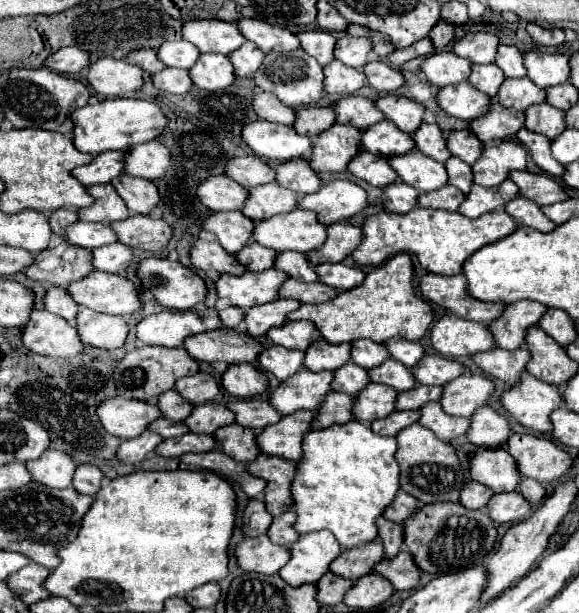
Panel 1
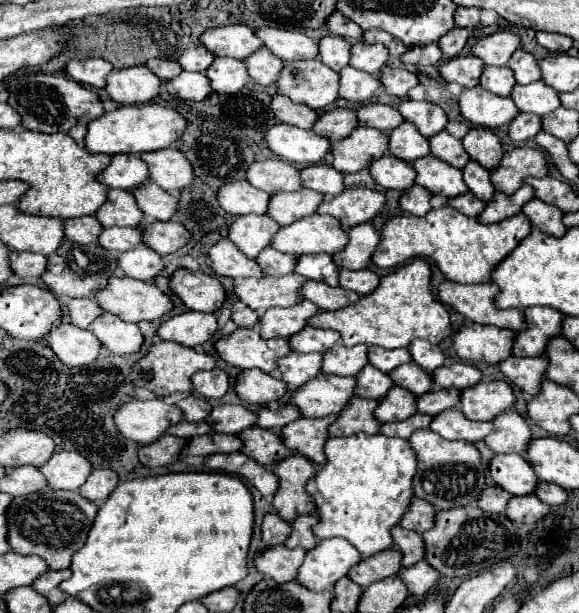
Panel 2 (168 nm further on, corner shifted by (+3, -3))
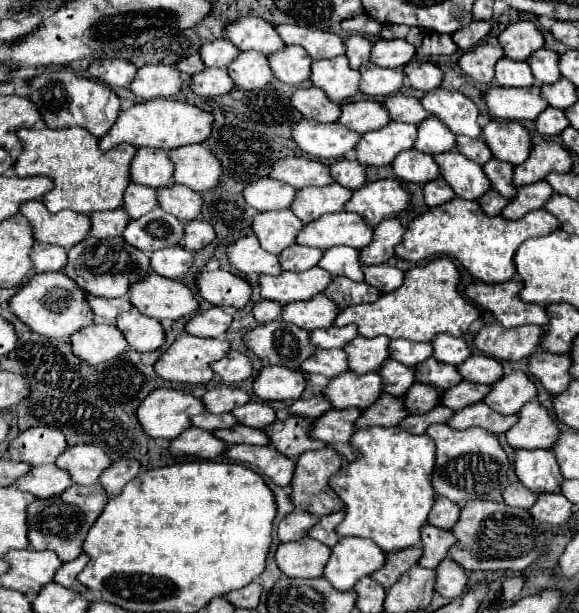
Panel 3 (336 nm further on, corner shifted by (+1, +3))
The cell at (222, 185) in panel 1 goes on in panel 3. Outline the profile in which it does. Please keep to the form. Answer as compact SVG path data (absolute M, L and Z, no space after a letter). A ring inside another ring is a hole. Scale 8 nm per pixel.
M270 178L256 180L254 184L248 184L246 192L242 192L246 204L256 208L258 212L268 212L268 210L284 210L290 206L290 202L296 196L296 188L276 182Z

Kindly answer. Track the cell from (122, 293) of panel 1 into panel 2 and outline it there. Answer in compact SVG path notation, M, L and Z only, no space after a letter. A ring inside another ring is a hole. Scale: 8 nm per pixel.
M112 276L112 282L96 296L98 304L128 322L152 322L168 314L174 304L168 294L152 282L134 280L128 276Z

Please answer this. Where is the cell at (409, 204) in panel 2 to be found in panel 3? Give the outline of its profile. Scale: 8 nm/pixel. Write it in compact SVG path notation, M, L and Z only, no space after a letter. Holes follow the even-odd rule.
M440 178L426 182L426 184L422 186L422 192L424 192L424 202L426 202L430 208L440 206L440 204L444 204L446 200L454 198L452 188L450 188L444 180L440 180Z

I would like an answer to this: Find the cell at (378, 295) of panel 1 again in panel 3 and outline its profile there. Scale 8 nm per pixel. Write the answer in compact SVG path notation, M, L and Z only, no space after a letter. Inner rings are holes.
M434 258L426 264L410 268L404 276L406 280L402 288L380 294L376 302L348 306L340 310L334 324L356 324L360 336L364 338L376 338L384 334L390 336L390 340L404 338L410 342L430 342L436 334L464 336L470 324L480 318L480 310L458 292L460 274L450 258Z

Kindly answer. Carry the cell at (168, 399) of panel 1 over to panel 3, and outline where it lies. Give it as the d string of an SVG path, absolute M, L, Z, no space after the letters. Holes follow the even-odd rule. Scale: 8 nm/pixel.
M212 386L210 390L206 390L206 394L202 396L204 408L210 414L224 414L224 412L232 412L234 408L246 404L250 398L244 390L240 388L230 388L230 386Z

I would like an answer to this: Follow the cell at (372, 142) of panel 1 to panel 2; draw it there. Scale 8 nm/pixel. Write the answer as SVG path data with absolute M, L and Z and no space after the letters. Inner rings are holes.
M412 122L400 124L396 130L388 134L390 138L390 154L414 162L418 158L424 158L430 154L428 138L418 132L418 128Z

